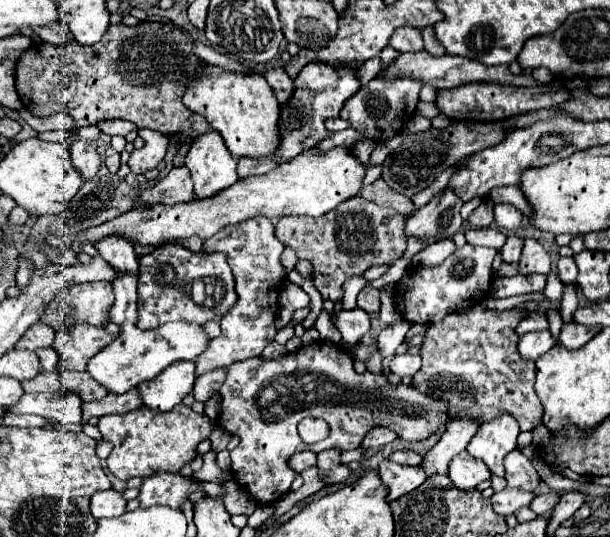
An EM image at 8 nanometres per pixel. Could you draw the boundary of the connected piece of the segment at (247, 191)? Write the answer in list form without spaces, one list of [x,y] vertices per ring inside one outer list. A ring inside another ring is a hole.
[[[334,147],[330,151],[306,149],[290,161],[280,163],[270,173],[258,177],[238,179],[232,187],[224,189],[222,193],[210,199],[196,199],[192,203],[178,203],[178,205],[156,205],[152,209],[130,209],[128,213],[120,215],[120,219],[112,219],[112,223],[104,223],[100,227],[92,227],[80,233],[78,241],[98,241],[110,233],[122,233],[130,241],[138,241],[140,245],[158,245],[162,241],[184,239],[188,235],[200,235],[202,239],[210,239],[216,231],[226,225],[240,223],[244,219],[262,215],[268,219],[284,217],[284,215],[308,215],[320,217],[334,209],[338,203],[354,197],[362,189],[366,167],[364,163],[348,149],[348,147]]]

